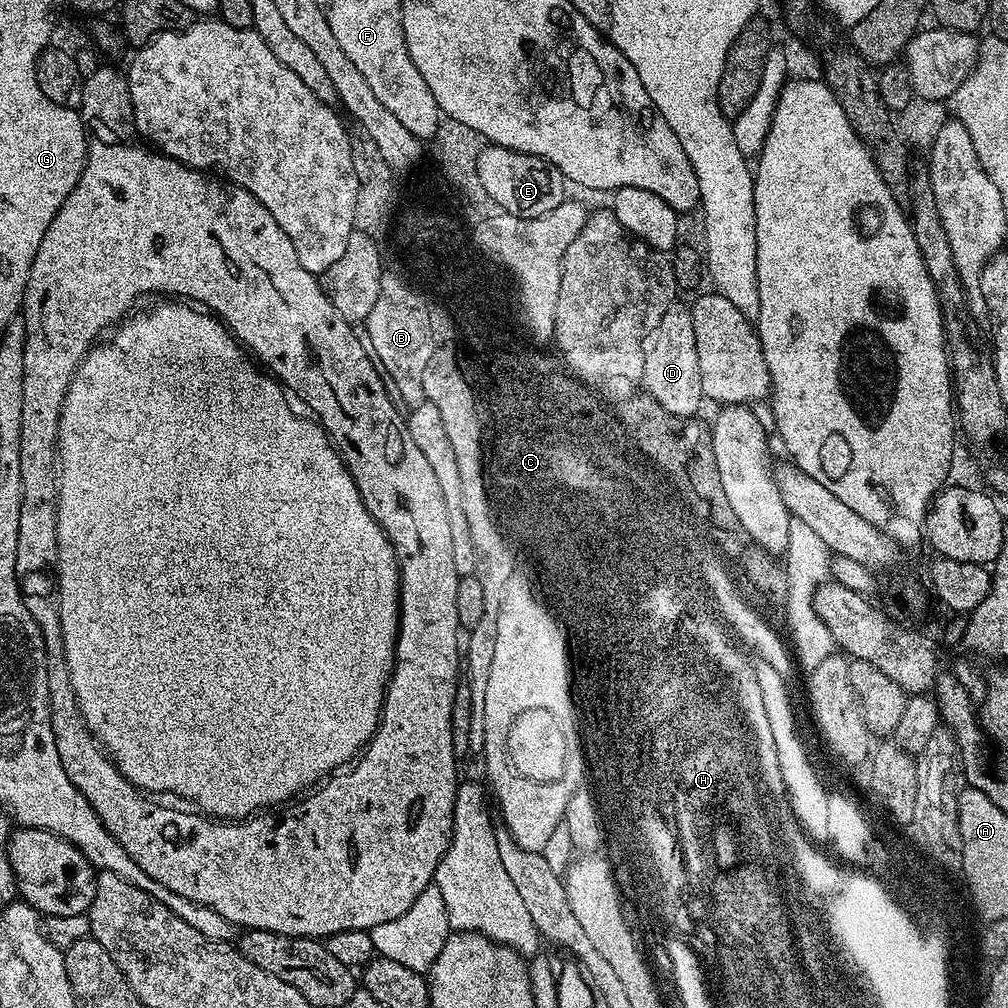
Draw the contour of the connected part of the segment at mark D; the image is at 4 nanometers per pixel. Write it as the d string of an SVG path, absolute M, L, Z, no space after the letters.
M677 303L671 312L664 317L662 325L658 332L655 332L654 338L651 339L652 352L648 354L647 361L647 381L649 388L656 396L660 397L660 403L665 408L671 408L678 412L683 418L695 417L695 412L699 410L700 404L705 403L702 394L702 374L698 374L698 346L694 346L694 318L692 317L691 307L683 303Z

